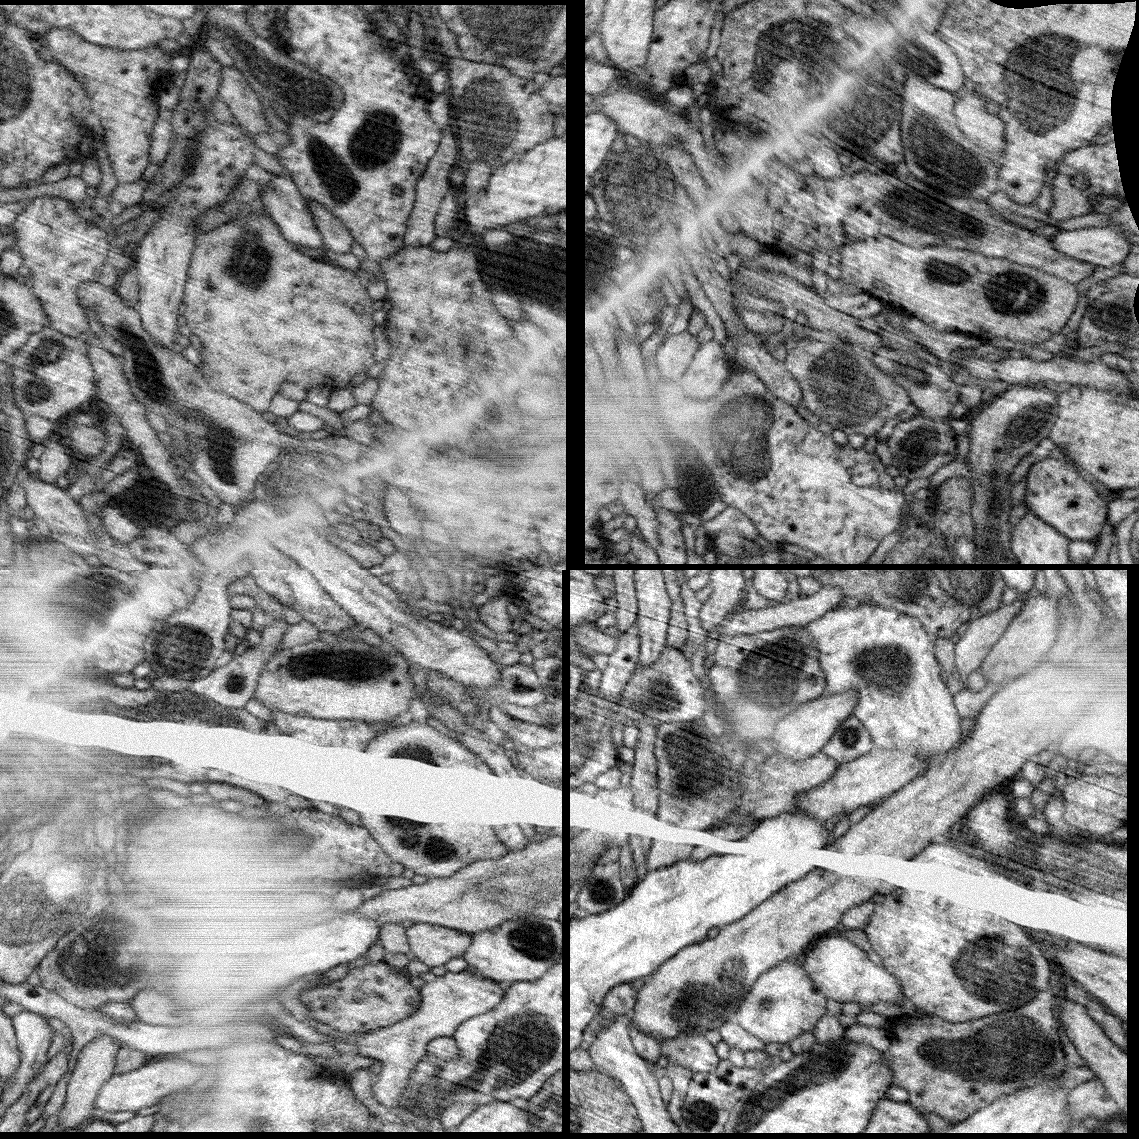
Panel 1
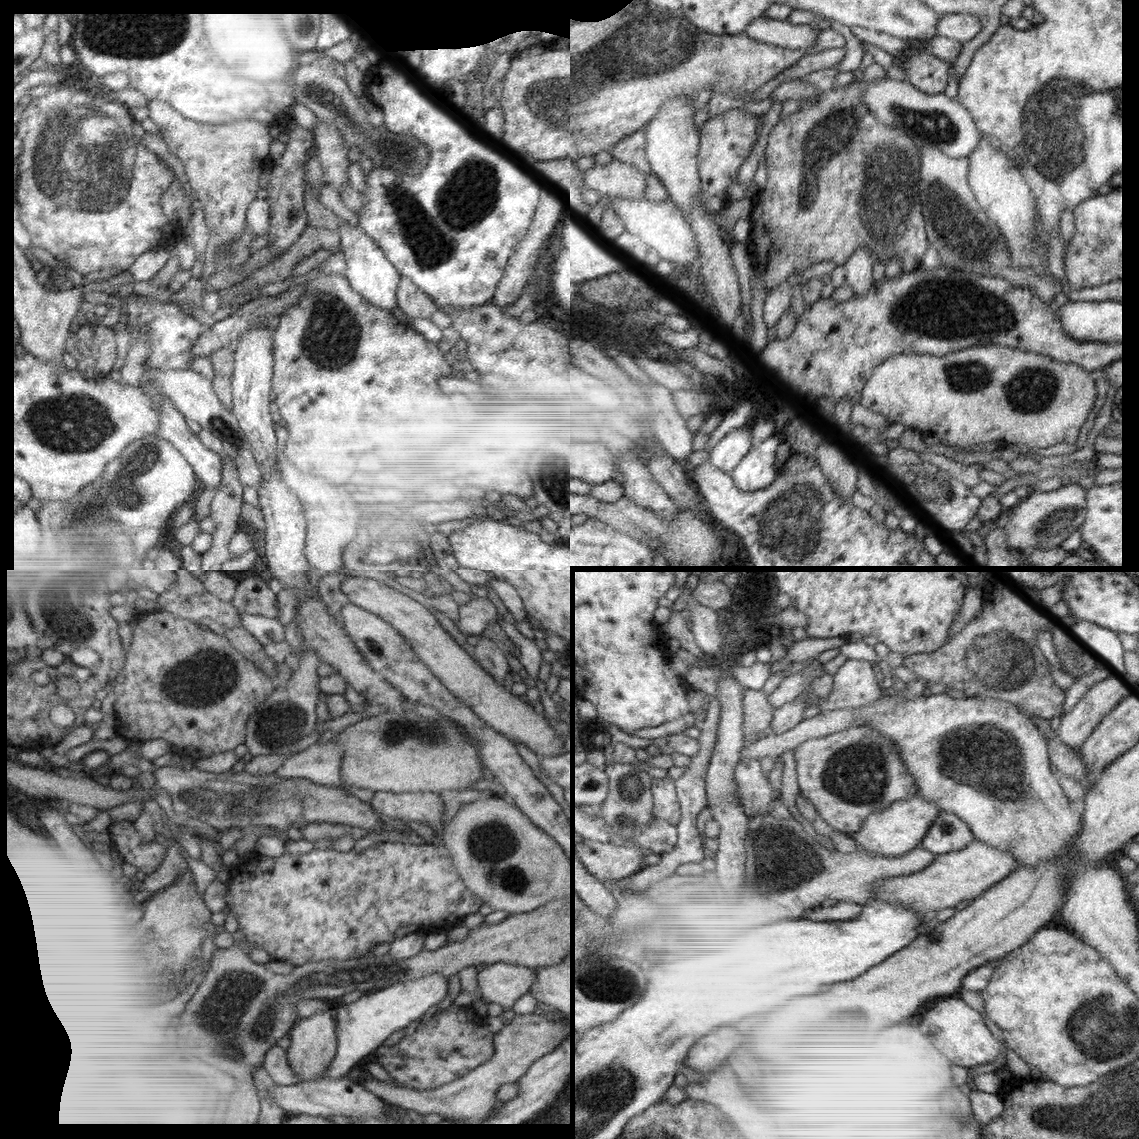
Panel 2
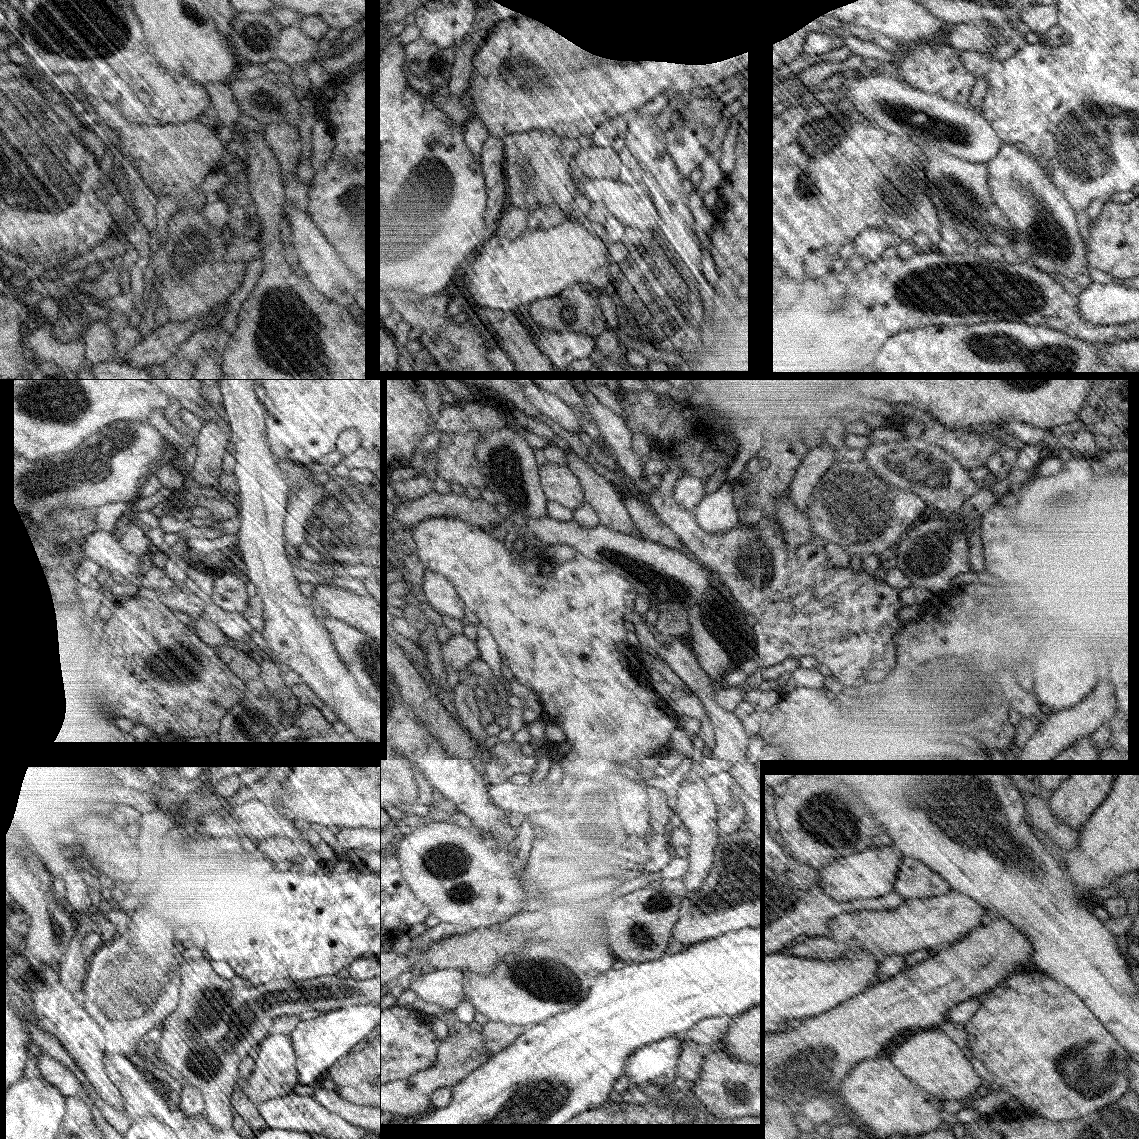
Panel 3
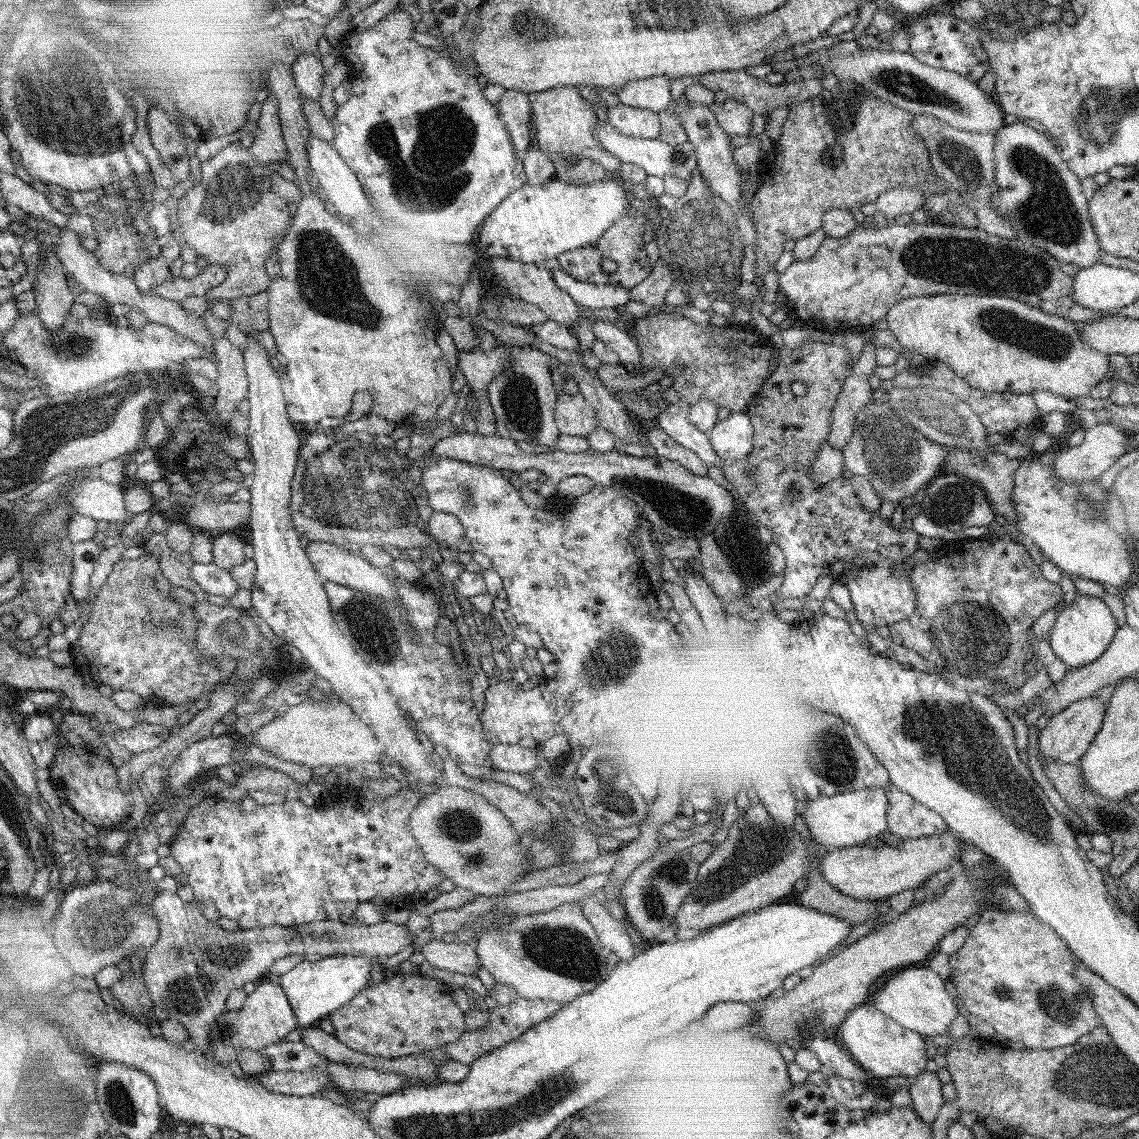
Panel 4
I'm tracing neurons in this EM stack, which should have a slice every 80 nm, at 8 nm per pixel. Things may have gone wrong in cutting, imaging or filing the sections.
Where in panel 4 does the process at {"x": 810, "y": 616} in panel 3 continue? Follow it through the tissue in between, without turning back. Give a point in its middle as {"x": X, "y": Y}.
{"x": 823, "y": 532}

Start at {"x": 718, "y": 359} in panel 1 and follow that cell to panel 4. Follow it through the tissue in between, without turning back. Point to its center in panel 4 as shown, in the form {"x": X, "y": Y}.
{"x": 732, "y": 438}

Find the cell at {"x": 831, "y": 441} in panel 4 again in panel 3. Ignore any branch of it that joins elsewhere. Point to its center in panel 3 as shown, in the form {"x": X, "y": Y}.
{"x": 818, "y": 461}

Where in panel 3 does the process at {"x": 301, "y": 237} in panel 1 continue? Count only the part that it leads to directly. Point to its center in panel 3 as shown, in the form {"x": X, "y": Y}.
{"x": 319, "y": 259}

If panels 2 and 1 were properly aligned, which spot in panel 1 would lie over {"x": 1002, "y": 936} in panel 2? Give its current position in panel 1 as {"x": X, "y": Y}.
{"x": 892, "y": 849}

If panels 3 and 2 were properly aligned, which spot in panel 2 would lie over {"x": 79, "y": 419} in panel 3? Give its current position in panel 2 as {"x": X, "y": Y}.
{"x": 98, "y": 442}

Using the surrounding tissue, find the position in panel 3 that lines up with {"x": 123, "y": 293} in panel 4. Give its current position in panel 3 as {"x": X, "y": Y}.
{"x": 76, "y": 362}

